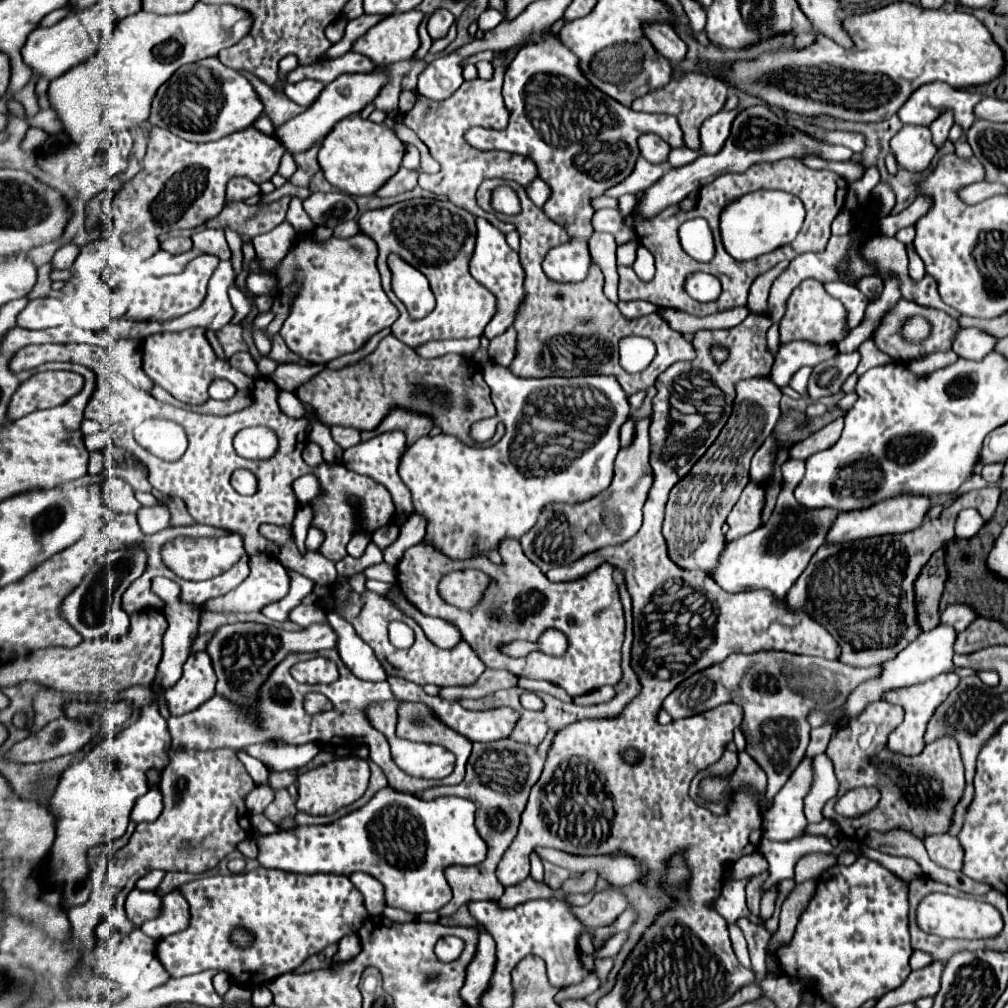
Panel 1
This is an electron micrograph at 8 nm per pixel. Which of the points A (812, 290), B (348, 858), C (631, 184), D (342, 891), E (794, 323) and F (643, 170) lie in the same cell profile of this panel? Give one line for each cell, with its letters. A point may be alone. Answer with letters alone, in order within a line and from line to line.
A E
B
C F
D

